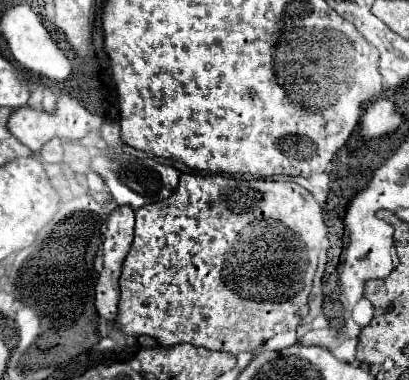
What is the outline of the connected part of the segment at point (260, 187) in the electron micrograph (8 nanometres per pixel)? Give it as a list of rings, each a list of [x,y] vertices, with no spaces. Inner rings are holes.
[[[181,174],[177,190],[157,204],[147,204],[135,210],[135,240],[131,250],[123,262],[123,272],[119,278],[121,286],[121,300],[119,300],[119,316],[117,316],[117,330],[111,328],[111,334],[119,338],[121,346],[133,344],[135,336],[151,336],[161,346],[177,346],[177,344],[193,344],[213,350],[223,350],[233,356],[239,352],[255,350],[257,346],[265,344],[271,336],[287,330],[295,330],[301,320],[307,316],[307,296],[311,292],[311,280],[317,268],[317,258],[321,248],[327,244],[327,228],[323,222],[323,208],[313,198],[309,190],[295,182],[273,182],[273,180],[237,180],[231,176],[201,176],[201,174]]]

